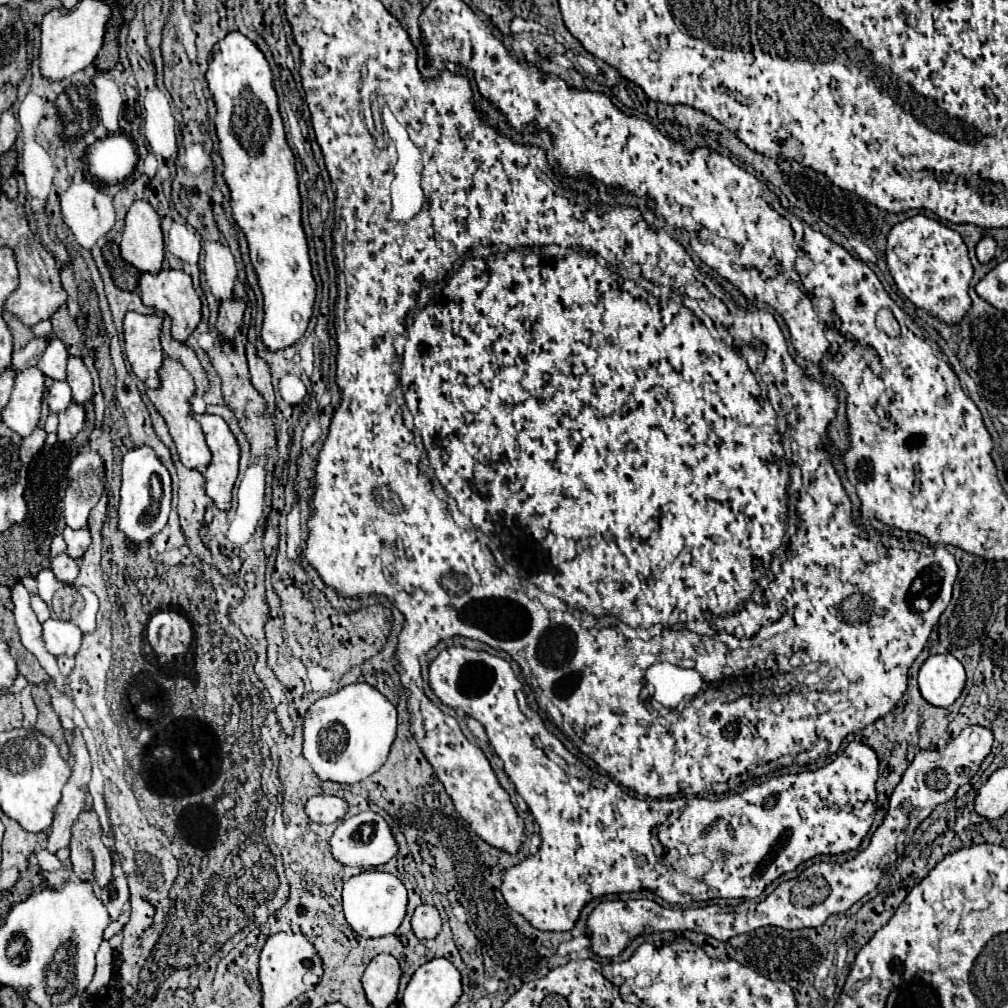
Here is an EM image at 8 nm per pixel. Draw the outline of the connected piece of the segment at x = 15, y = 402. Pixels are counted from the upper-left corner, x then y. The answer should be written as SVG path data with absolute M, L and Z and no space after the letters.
M39 368L17 374L9 404L3 410L3 422L21 436L29 436L39 422L41 400L45 394L45 374Z

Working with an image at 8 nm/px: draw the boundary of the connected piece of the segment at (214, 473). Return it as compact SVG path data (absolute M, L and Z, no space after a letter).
M195 414L195 420L201 422L207 446L211 448L213 460L205 470L207 494L215 500L217 508L231 508L231 490L237 480L239 468L239 444L233 436L229 424L221 416L213 414Z

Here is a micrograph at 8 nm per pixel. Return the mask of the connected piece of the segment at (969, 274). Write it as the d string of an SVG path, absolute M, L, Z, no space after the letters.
M917 214L895 224L887 236L885 260L897 288L917 308L923 308L949 324L959 322L969 310L971 298L967 290L973 278L973 266L967 256L967 246L961 234L939 220Z

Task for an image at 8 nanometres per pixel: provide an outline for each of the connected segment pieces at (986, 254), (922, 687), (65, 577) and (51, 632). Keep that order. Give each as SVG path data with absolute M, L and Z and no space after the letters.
M989 236L981 238L981 242L977 244L977 258L979 258L979 262L989 262L993 256L995 256L995 240L989 238Z
M933 654L919 668L919 692L933 706L953 704L965 686L963 664L953 654Z
M61 552L59 556L55 556L51 562L51 568L55 576L67 584L73 584L75 578L79 576L79 560L71 558L67 552Z
M51 618L43 624L43 640L49 652L55 656L75 656L81 646L81 638L83 632L73 622Z

